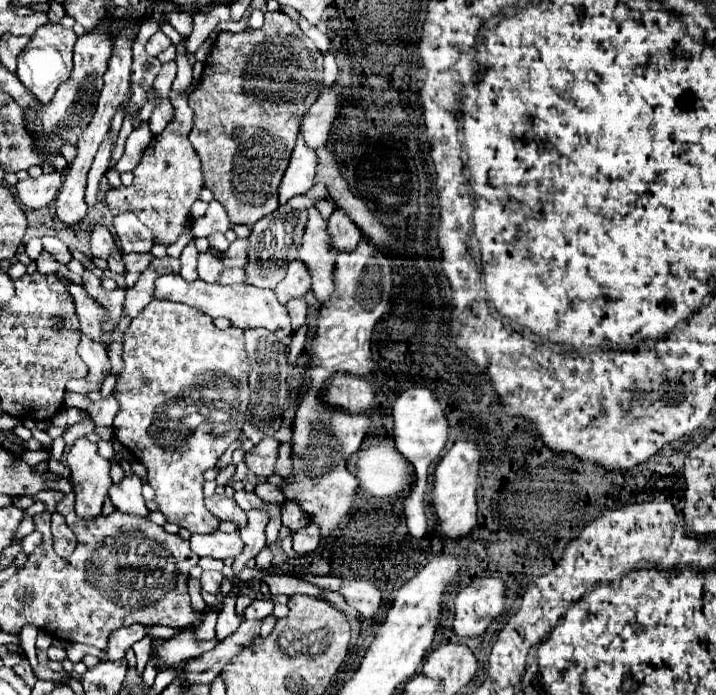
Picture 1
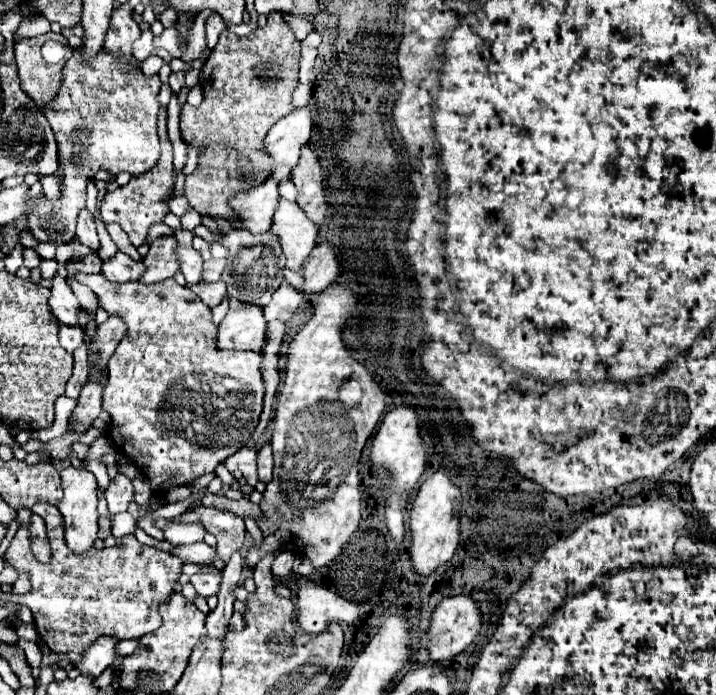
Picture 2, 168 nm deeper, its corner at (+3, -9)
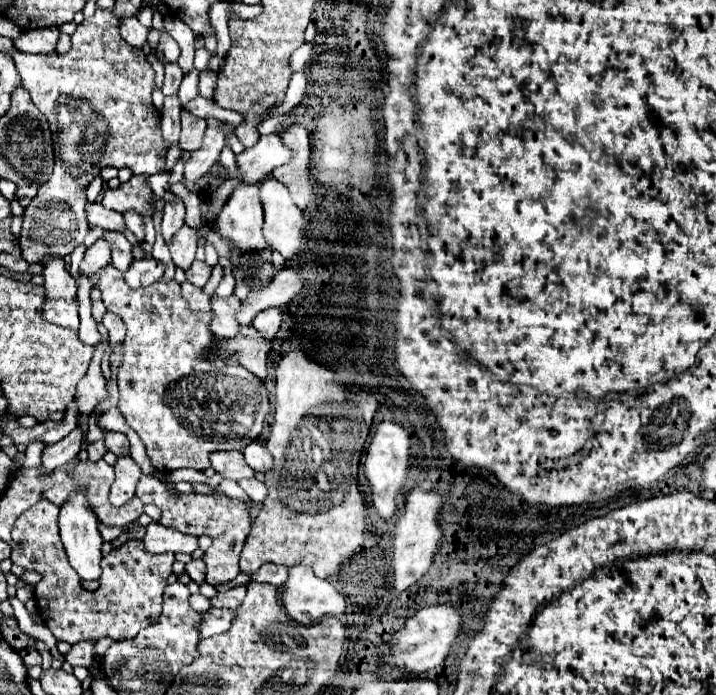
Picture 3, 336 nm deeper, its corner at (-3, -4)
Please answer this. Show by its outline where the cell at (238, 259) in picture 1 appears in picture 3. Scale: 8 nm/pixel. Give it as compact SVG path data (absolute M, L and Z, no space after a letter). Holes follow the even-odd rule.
M194 261L192 263L194 267L190 267L186 271L186 279L198 287L204 287L210 279L210 273L212 273L212 267L206 263L206 261Z

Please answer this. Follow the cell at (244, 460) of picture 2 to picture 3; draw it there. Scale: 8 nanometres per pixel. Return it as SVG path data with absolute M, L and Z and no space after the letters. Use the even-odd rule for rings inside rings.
M214 451L210 457L210 463L226 479L242 481L242 479L252 479L256 475L248 467L248 463L244 463L242 451Z

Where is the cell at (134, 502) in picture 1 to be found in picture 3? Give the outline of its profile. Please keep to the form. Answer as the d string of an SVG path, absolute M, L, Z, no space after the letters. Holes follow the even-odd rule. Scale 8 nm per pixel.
M120 457L118 463L114 465L114 469L116 469L116 479L110 489L110 501L116 507L120 507L120 505L128 503L128 499L134 497L134 491L136 491L138 479L142 477L142 471L134 463L132 457Z

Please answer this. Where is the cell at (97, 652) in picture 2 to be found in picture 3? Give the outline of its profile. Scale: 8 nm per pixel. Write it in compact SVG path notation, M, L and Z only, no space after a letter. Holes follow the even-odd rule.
M88 639L88 641L80 641L76 645L72 645L72 649L64 655L64 659L72 665L72 667L92 667L96 663L96 653L94 653L94 645L96 641Z

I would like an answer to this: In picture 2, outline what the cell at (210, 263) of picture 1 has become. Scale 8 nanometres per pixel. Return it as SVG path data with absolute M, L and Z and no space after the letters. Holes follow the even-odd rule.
M176 246L176 260L178 270L184 274L188 284L196 284L202 280L202 256L192 246Z

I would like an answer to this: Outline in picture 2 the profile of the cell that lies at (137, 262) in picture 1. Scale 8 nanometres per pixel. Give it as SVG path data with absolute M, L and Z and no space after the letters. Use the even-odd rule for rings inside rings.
M160 236L158 240L152 242L152 246L158 248L150 248L148 254L144 256L144 264L146 264L146 274L140 278L142 282L160 282L166 278L172 278L178 272L178 264L176 264L176 254L172 252L178 244L174 236Z

